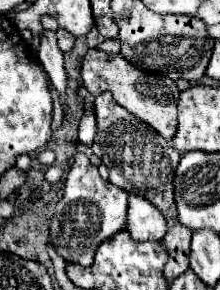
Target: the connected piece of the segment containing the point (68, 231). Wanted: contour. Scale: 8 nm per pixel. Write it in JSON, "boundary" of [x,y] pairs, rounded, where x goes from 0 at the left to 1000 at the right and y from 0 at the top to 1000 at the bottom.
{"boundary":[[[341,524],[332,552],[341,559],[295,614],[295,662],[268,683],[250,738],[223,759],[223,821],[295,910],[323,903],[395,924],[423,910],[423,869],[450,855],[450,834],[505,821],[568,786],[577,662],[505,641],[505,628],[468,628],[441,579],[405,559],[386,531]]]}

